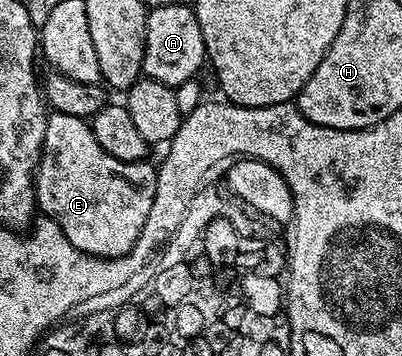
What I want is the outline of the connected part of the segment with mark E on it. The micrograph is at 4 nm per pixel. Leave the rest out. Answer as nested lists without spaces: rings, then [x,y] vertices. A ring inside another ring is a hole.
[[[49,113],[44,147],[40,153],[40,162],[36,165],[34,179],[37,207],[59,224],[66,240],[70,240],[70,244],[74,244],[74,248],[83,254],[95,254],[98,258],[120,258],[130,252],[130,248],[134,248],[156,199],[157,167],[150,163],[148,160],[118,160],[110,156],[110,152],[106,152],[98,140],[94,140],[94,132],[85,119]]]

